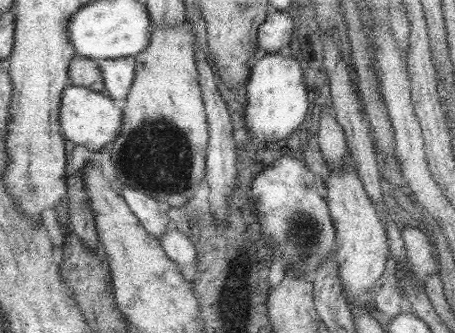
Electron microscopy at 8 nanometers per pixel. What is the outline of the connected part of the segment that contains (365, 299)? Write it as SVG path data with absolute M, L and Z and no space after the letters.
M321 110L318 119L317 145L327 168L330 170L329 180L325 188L325 201L328 207L328 212L333 224L335 236L335 251L334 261L336 262L337 277L342 285L344 298L352 305L358 305L360 309L364 309L369 302L369 289L383 273L385 260L388 257L388 243L384 228L384 223L380 220L376 209L373 207L372 201L369 201L365 190L362 188L361 182L357 177L356 170L350 162L346 141L344 140L343 130L335 121L335 118L328 114L325 110Z

